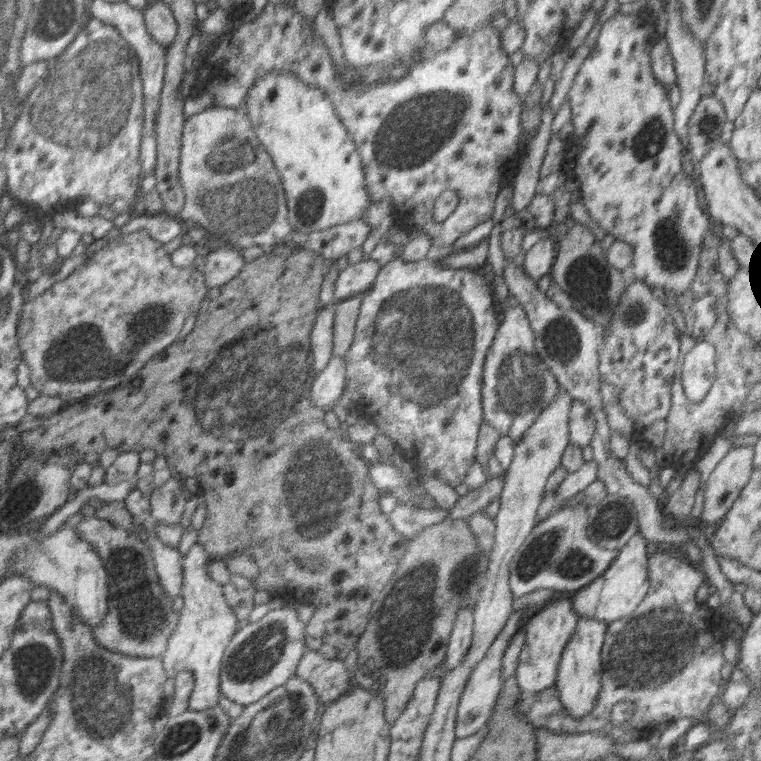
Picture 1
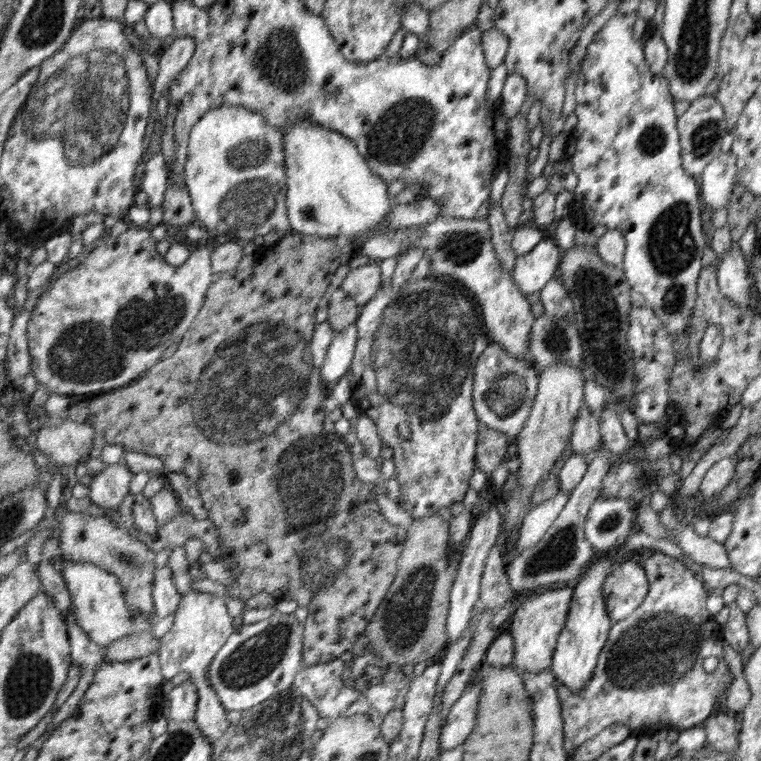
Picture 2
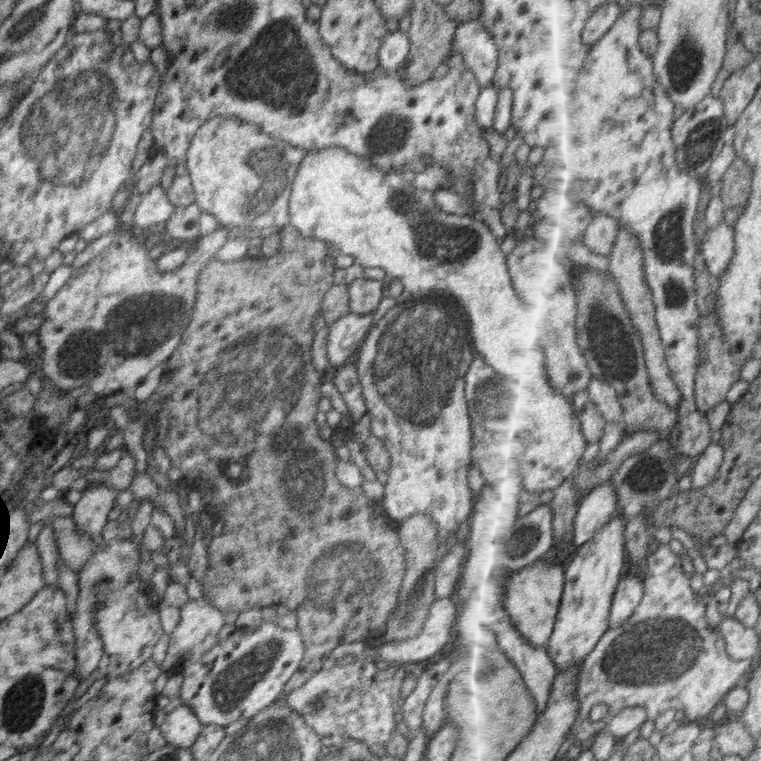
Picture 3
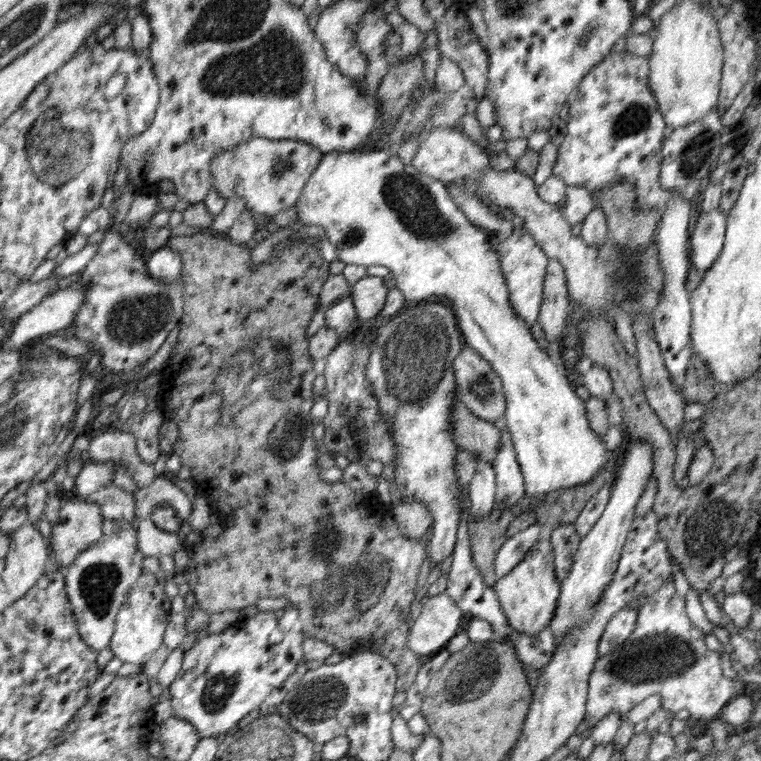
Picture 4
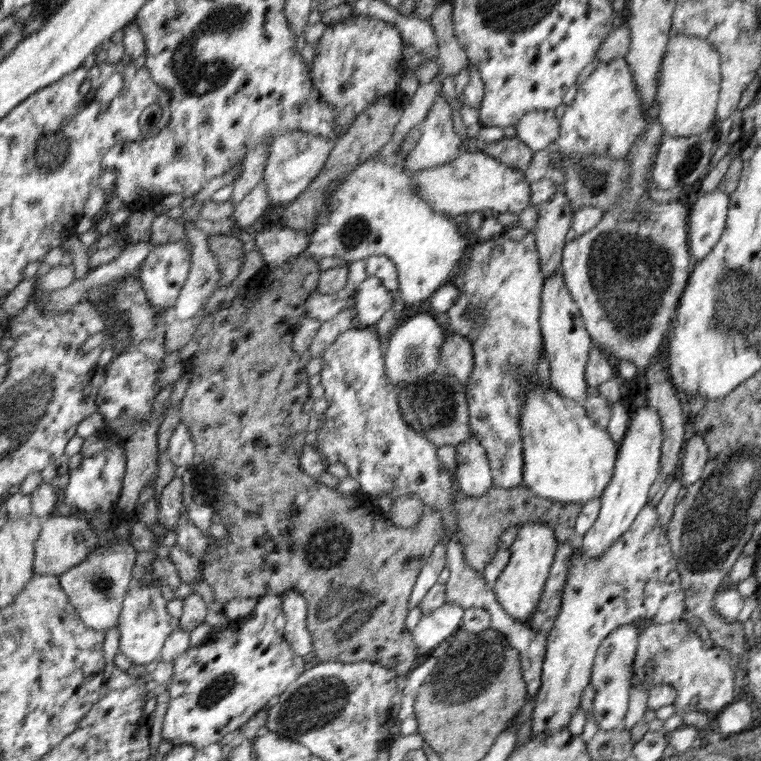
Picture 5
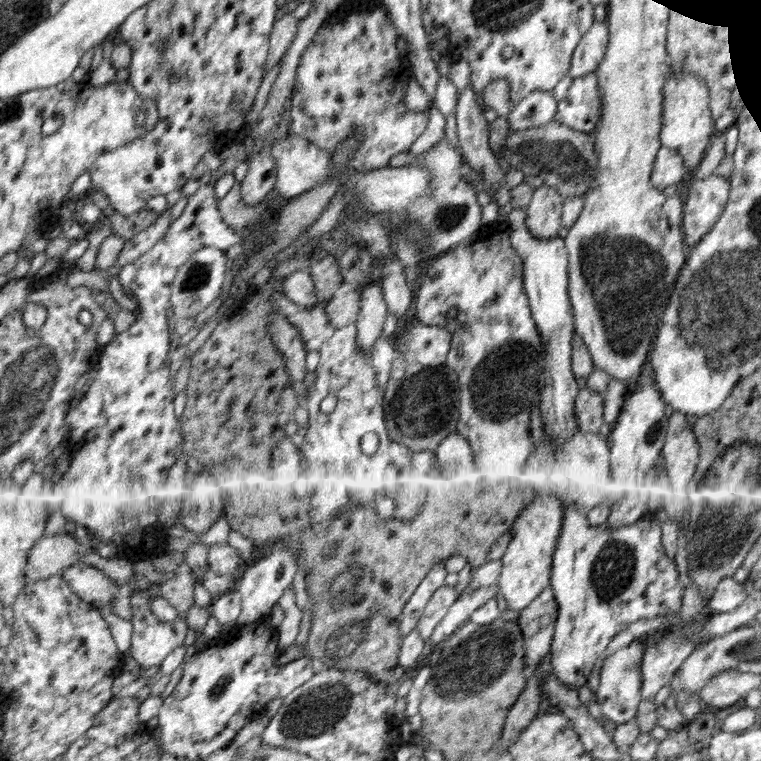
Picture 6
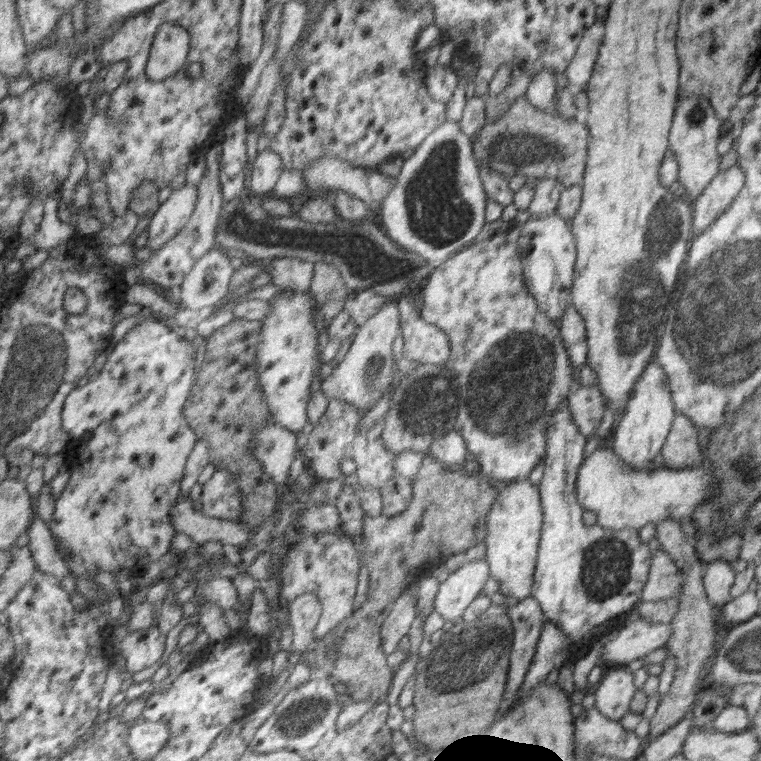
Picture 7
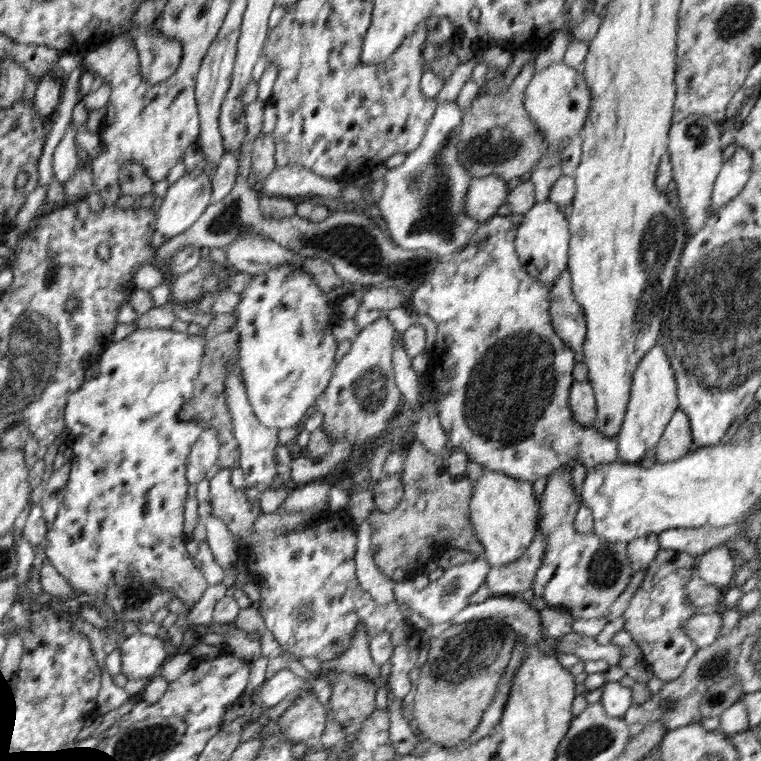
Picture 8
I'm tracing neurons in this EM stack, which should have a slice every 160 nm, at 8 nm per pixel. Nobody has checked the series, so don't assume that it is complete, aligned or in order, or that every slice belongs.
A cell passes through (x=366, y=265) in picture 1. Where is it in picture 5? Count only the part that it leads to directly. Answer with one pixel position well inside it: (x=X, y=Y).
(x=372, y=301)

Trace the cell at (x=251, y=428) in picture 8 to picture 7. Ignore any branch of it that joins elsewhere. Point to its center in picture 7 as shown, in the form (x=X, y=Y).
(x=275, y=447)

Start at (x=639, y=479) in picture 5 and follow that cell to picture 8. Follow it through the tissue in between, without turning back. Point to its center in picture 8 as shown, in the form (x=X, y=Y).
(x=653, y=403)

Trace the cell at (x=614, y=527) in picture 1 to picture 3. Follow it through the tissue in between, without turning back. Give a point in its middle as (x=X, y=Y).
(x=600, y=504)

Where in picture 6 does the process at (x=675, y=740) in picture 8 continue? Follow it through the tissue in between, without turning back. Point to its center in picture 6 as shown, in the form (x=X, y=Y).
(x=749, y=748)

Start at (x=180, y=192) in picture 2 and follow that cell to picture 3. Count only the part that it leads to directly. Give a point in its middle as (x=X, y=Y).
(x=185, y=223)

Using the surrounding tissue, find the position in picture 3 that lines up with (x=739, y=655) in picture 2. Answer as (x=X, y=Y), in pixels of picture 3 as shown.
(x=739, y=650)

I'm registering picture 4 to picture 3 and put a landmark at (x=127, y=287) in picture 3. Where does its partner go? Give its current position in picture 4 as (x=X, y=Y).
(x=127, y=282)

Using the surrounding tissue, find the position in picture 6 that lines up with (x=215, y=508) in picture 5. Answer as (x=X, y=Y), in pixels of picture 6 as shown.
(x=222, y=507)

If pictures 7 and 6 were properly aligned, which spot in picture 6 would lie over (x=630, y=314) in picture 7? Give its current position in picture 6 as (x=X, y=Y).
(x=623, y=314)

